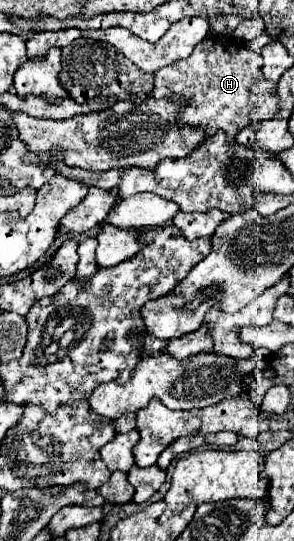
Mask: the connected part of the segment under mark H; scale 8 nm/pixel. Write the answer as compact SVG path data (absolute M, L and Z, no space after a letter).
M206 38L194 48L190 58L168 64L156 72L152 96L176 96L184 102L184 108L178 112L178 126L202 128L206 138L222 130L230 142L236 142L236 134L242 128L254 122L270 120L278 112L276 82L264 78L262 63L261 54L248 50L246 46L234 50L232 44Z

